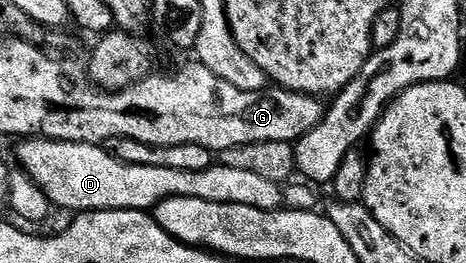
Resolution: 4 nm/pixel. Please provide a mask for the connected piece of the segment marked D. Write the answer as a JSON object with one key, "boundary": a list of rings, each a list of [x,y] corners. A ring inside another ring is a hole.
{"boundary":[[[25,137],[20,140],[21,143],[17,147],[17,159],[22,163],[24,170],[33,176],[33,180],[41,186],[48,196],[50,204],[53,204],[63,209],[69,209],[72,213],[82,211],[151,211],[154,210],[167,197],[173,196],[187,196],[187,197],[200,197],[205,201],[222,202],[224,204],[241,204],[251,205],[253,208],[267,209],[268,211],[280,210],[284,206],[284,188],[265,177],[247,171],[247,169],[232,168],[222,163],[215,163],[213,166],[208,167],[207,170],[181,170],[181,169],[167,169],[166,166],[149,166],[149,165],[133,165],[127,162],[121,162],[120,159],[115,158],[108,148],[102,144],[95,143],[81,143],[81,142],[61,142],[58,139],[45,139],[42,137]]]}

